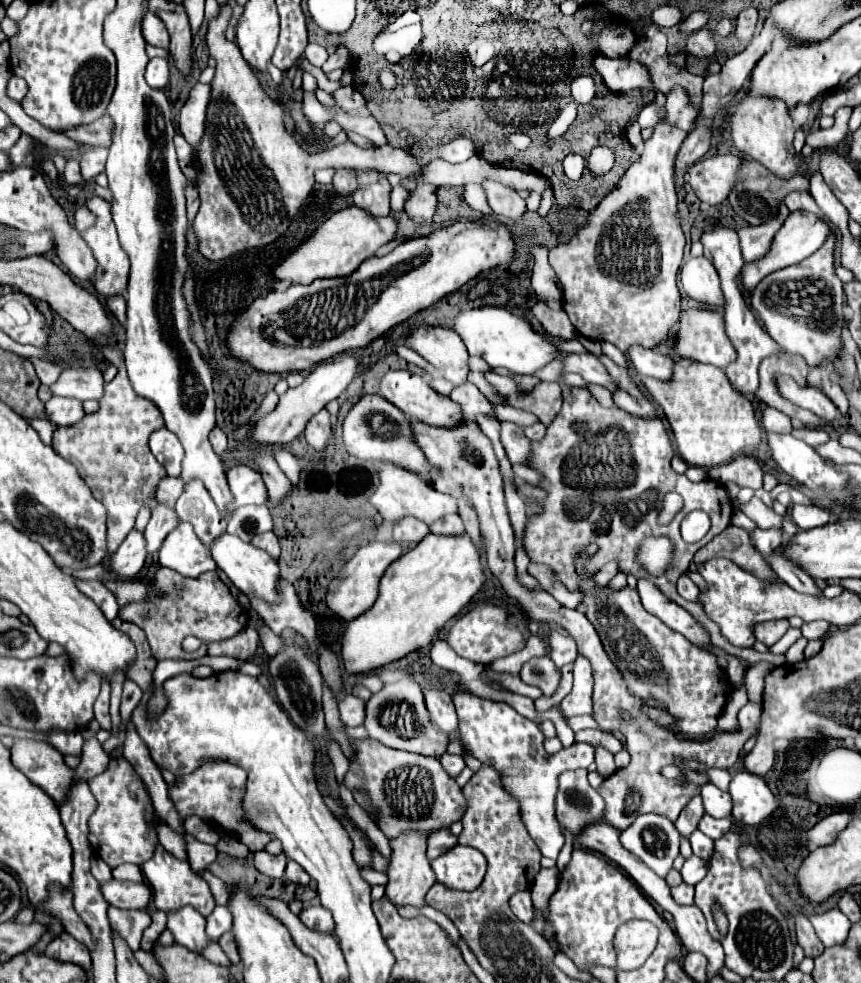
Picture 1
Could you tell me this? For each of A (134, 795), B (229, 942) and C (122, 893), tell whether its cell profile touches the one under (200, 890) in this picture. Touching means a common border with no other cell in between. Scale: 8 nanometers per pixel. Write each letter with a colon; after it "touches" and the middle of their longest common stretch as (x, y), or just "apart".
A: touches (152, 856)
B: apart
C: touches (151, 890)

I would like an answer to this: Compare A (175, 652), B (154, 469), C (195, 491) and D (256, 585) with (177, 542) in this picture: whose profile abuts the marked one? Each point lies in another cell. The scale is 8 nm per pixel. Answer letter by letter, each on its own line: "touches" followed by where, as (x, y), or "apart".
A: touches (182, 574)
B: apart
C: touches (195, 533)
D: touches (213, 557)

